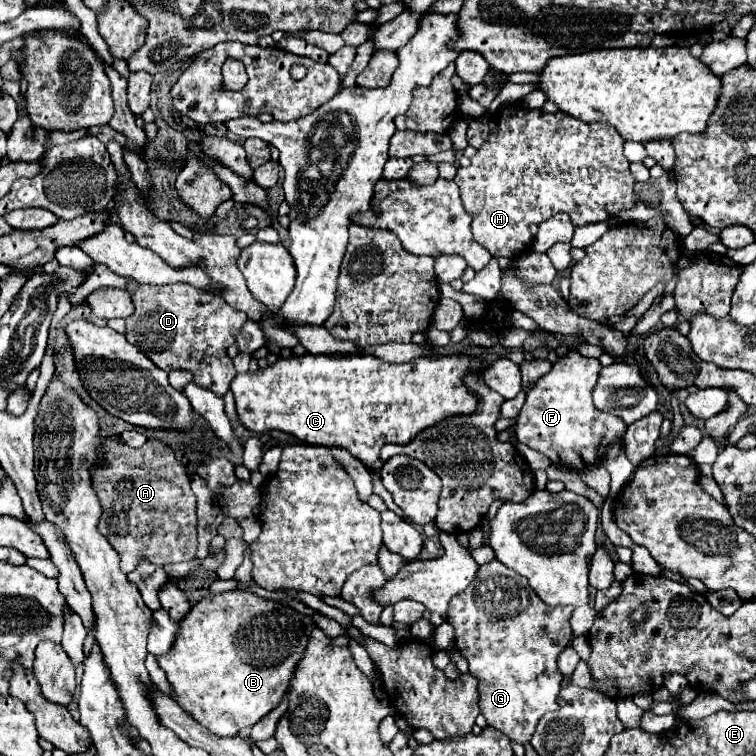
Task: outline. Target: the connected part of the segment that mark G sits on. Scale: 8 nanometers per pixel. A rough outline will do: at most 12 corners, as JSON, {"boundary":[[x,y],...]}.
{"boundary":[[498,561],[450,603],[480,713],[516,743],[558,707],[572,607]]}

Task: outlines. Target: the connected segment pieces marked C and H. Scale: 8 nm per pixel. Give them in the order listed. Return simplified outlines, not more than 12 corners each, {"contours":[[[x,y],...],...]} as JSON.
{"contours":[[[468,355],[278,359],[236,375],[238,421],[378,469],[480,399]],[[522,103],[454,181],[490,255],[634,201],[624,139]]]}

